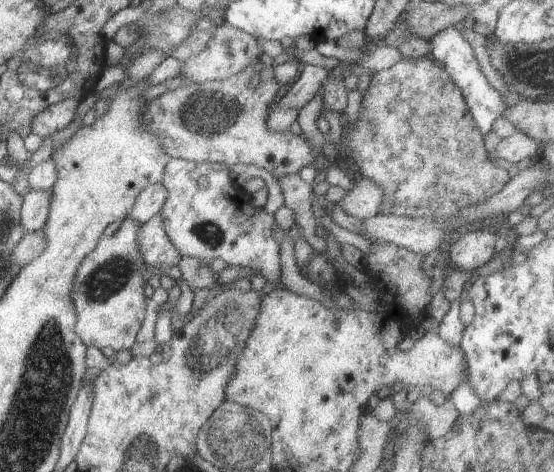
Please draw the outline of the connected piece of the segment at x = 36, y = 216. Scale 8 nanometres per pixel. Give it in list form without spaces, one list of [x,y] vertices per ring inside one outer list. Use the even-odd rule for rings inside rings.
[[[31,189],[23,196],[20,225],[26,232],[42,230],[48,221],[52,205],[52,189],[34,191]]]

